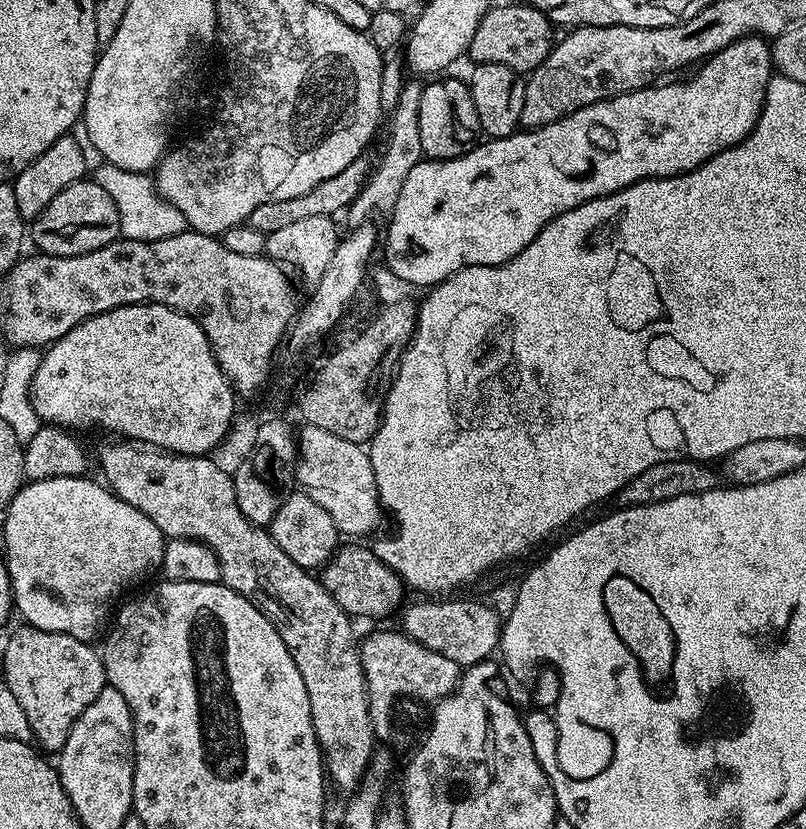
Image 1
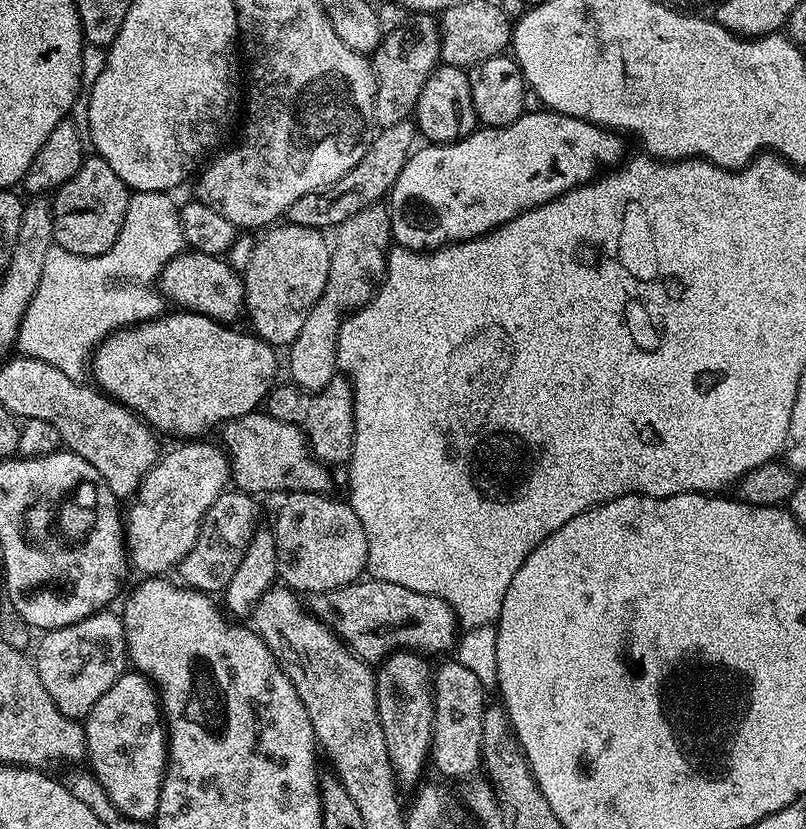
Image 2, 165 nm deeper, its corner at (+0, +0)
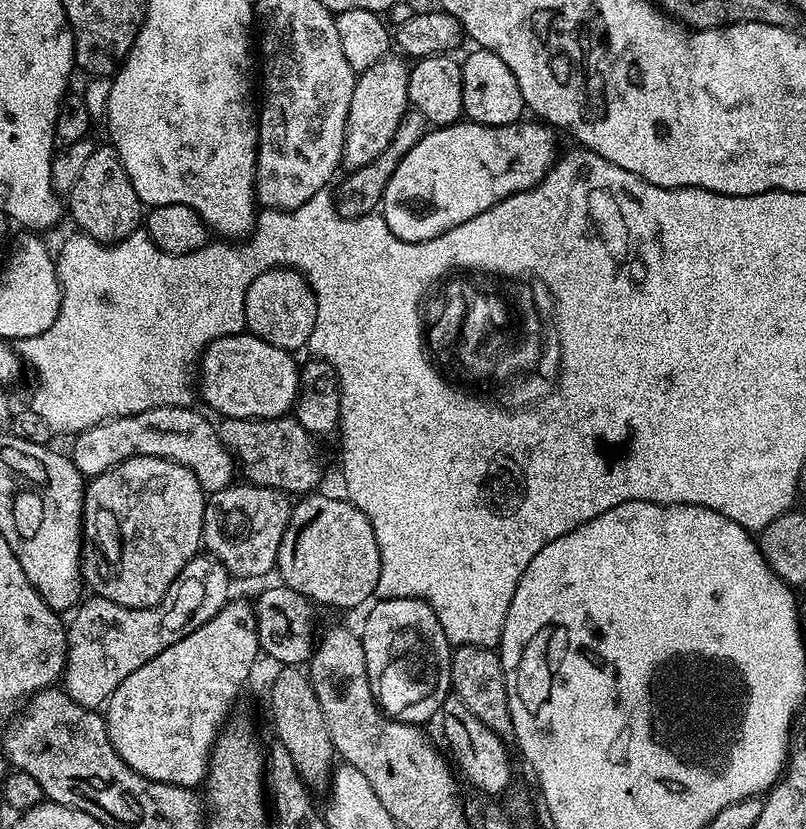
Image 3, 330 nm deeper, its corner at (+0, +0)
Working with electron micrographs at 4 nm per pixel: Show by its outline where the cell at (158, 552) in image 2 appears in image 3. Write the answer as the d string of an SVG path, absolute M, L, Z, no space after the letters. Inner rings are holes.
M135 456L124 460L120 464L108 468L102 474L91 477L86 484L86 495L84 498L84 518L82 521L82 543L80 545L80 571L85 585L93 589L95 595L106 598L110 602L118 602L118 606L127 608L149 608L154 606L166 594L171 584L176 582L178 574L186 566L186 562L193 560L201 551L204 538L204 502L206 493L204 488L194 478L194 474L186 466L182 466L173 460L166 458L154 458L153 456Z

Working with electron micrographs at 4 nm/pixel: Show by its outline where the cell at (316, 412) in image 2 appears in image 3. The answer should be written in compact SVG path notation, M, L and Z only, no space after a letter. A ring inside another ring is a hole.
M291 415L278 416L273 420L224 418L219 421L218 431L220 441L228 447L239 467L248 471L247 479L251 483L262 488L278 488L285 494L308 494L320 480L317 441Z

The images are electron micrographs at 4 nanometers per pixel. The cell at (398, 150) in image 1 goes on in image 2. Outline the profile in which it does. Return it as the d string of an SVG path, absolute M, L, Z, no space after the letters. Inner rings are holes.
M383 203L372 204L366 210L354 214L354 218L346 218L334 232L334 243L331 245L332 261L330 262L330 274L318 302L306 314L306 322L302 322L302 330L298 330L298 338L287 345L288 352L288 376L295 387L304 392L321 392L329 382L337 375L336 347L338 346L338 330L345 316L369 304L376 295L376 289L380 287L388 270L388 253L392 238L392 218L389 209Z

